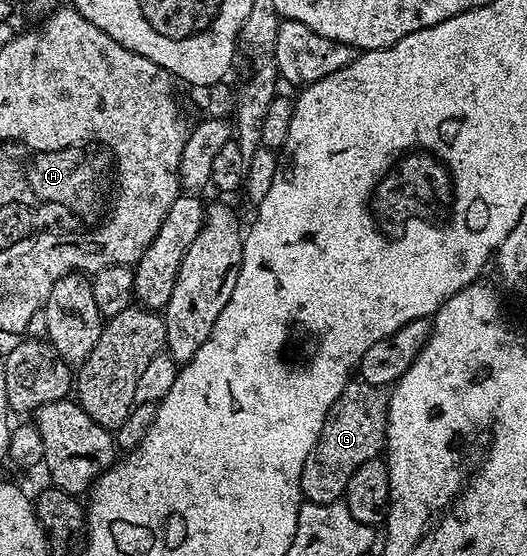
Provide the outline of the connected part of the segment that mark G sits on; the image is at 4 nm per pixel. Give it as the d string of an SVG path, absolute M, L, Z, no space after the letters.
M350 380L345 385L335 404L331 404L323 420L319 440L315 440L315 448L311 448L303 464L301 493L304 501L327 504L344 499L351 472L355 472L359 464L367 464L367 460L378 457L384 451L388 411L389 395L382 387L360 380Z

